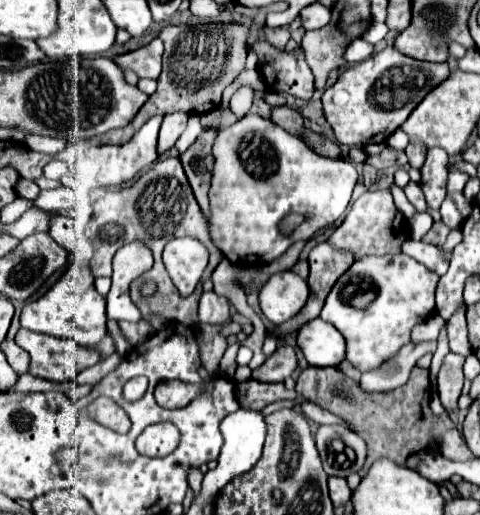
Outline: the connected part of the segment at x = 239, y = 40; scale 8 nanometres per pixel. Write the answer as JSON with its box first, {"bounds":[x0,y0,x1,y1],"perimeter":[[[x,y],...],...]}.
{"bounds":[90,22,250,146],"perimeter":[[[218,22],[218,24],[196,24],[196,26],[166,26],[160,32],[164,40],[164,58],[162,58],[162,74],[158,76],[158,88],[148,98],[148,102],[140,108],[136,118],[118,130],[110,130],[92,138],[90,142],[96,146],[102,144],[126,144],[136,130],[154,114],[170,114],[170,112],[188,112],[188,114],[204,114],[216,110],[220,104],[222,90],[244,70],[246,66],[246,40],[250,28],[242,22]]]}

